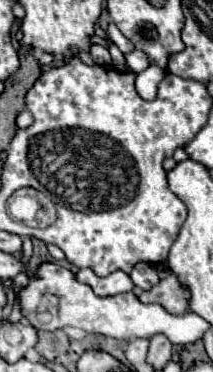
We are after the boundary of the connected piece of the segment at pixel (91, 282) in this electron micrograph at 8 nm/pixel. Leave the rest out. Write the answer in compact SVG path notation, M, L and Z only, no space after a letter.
M85 268L85 270L77 270L75 278L79 282L91 286L97 296L115 296L115 294L123 294L123 292L133 290L131 278L121 270L117 270L117 272L113 272L113 274L105 276L105 278L99 278L99 276L95 276L95 272Z

